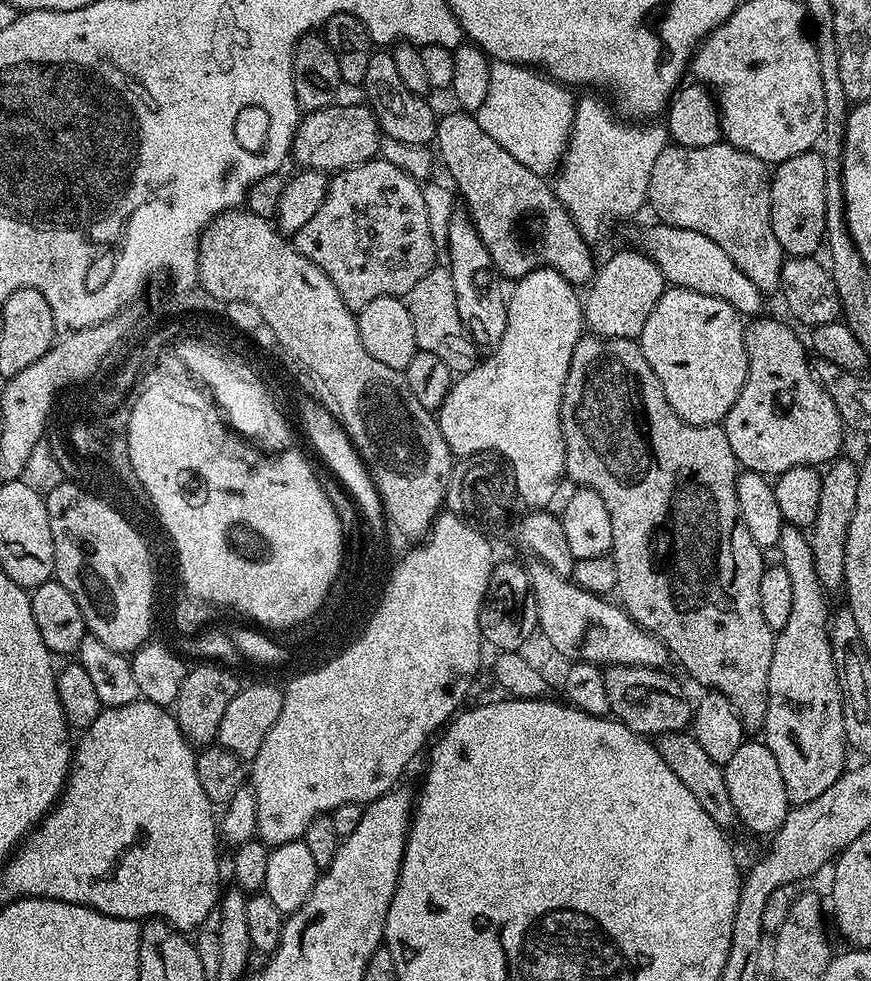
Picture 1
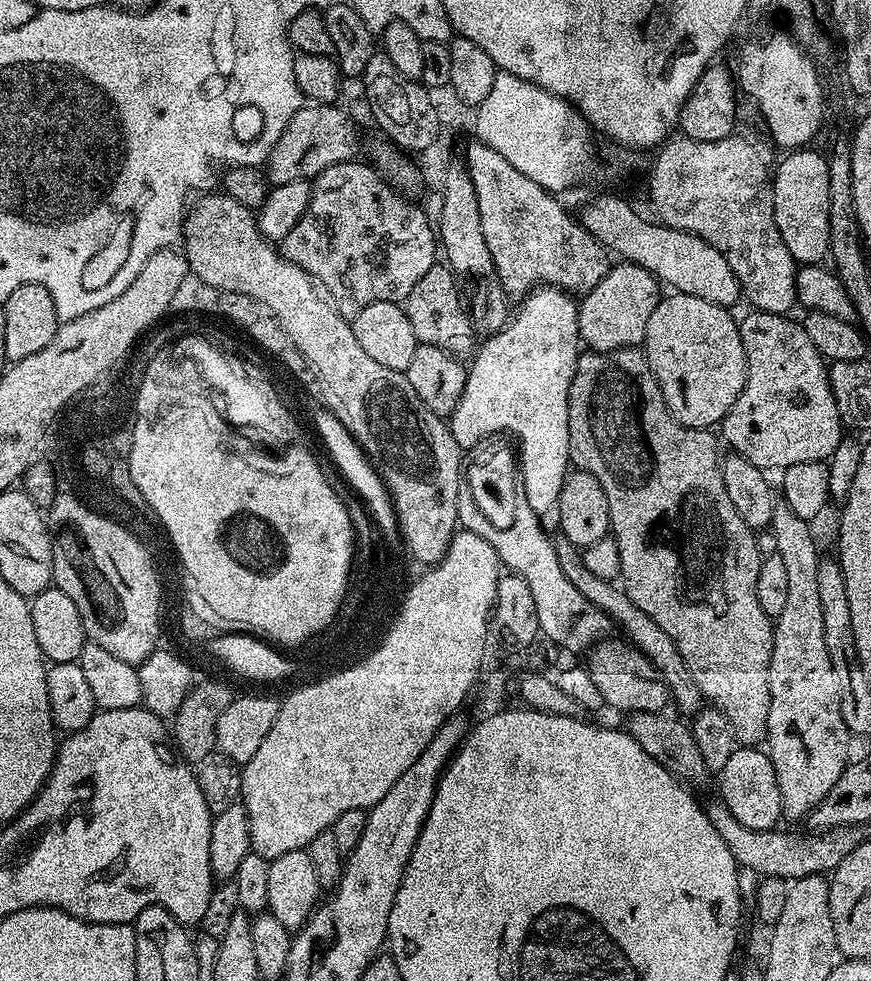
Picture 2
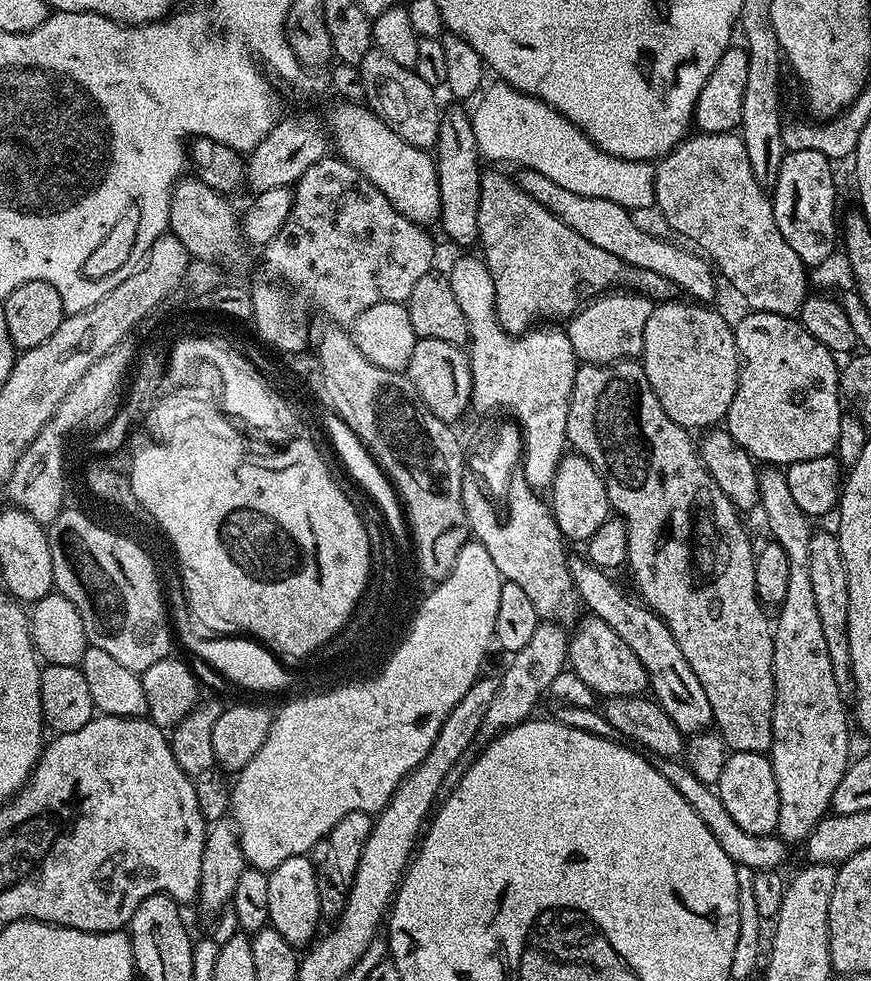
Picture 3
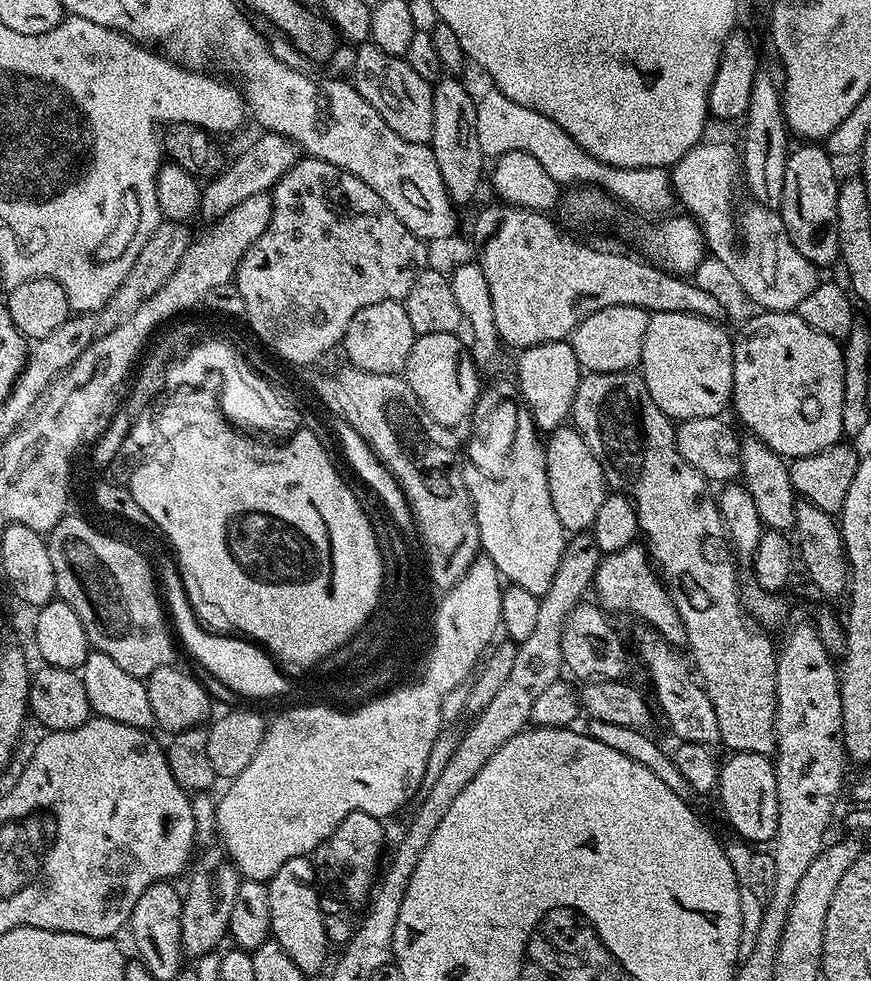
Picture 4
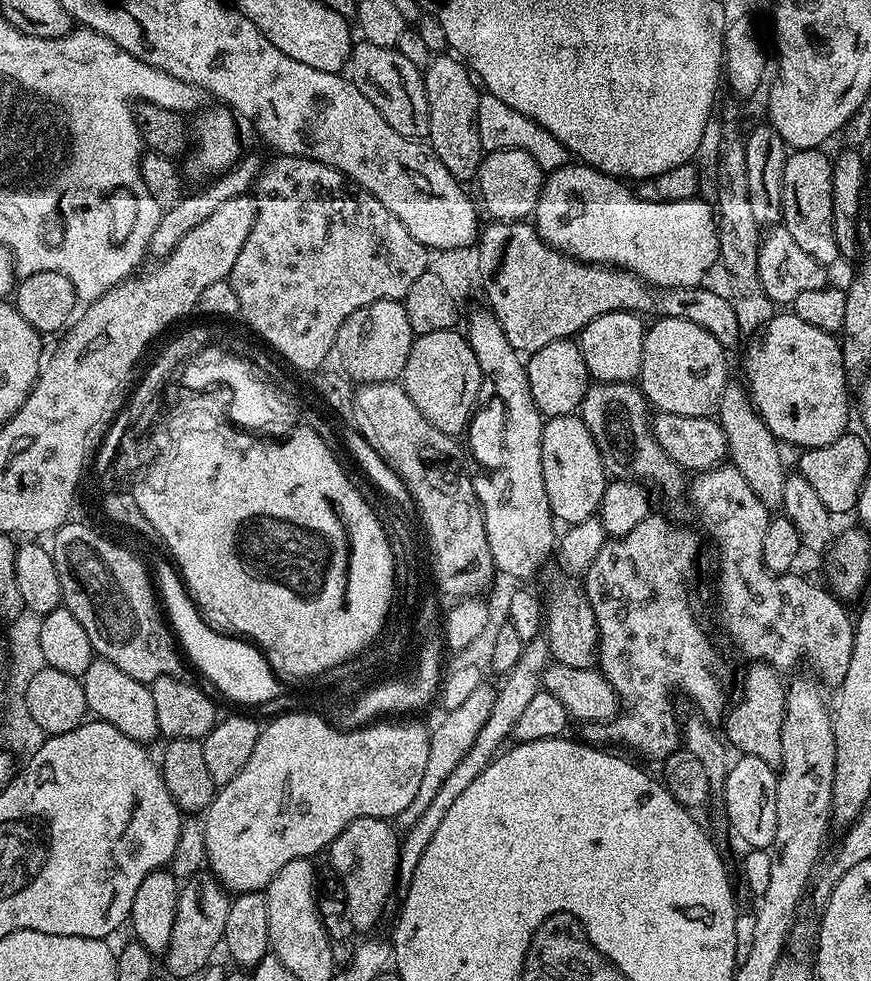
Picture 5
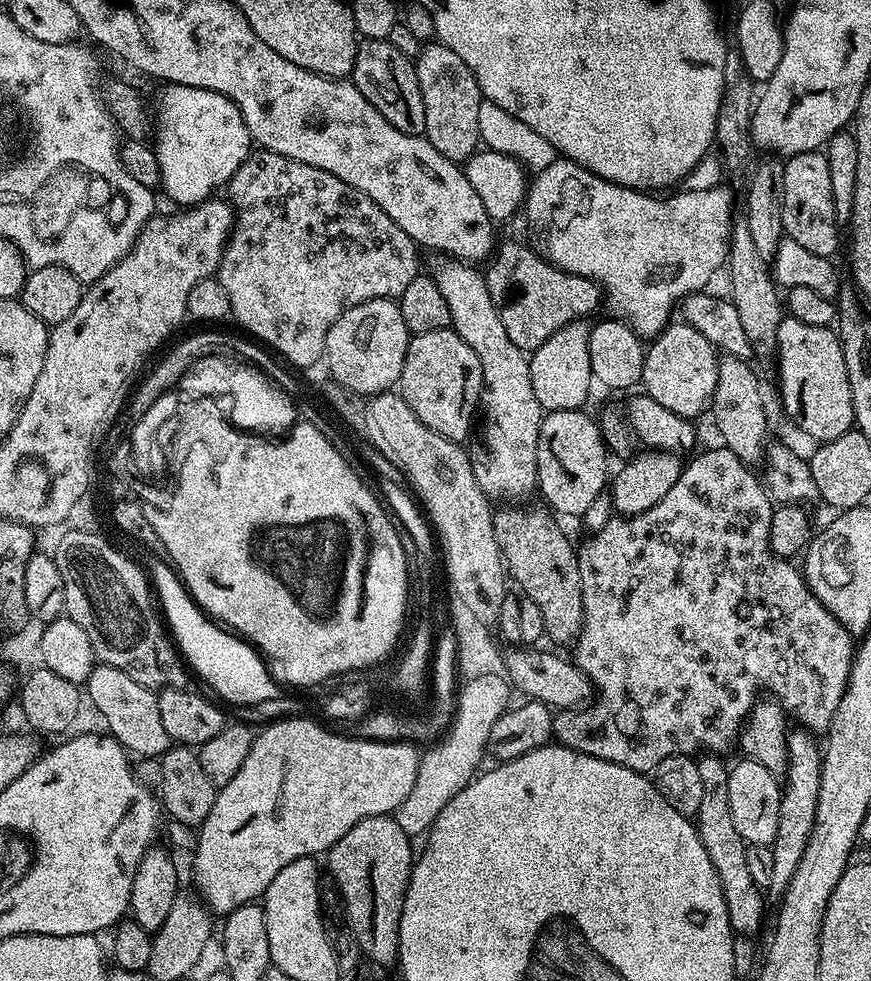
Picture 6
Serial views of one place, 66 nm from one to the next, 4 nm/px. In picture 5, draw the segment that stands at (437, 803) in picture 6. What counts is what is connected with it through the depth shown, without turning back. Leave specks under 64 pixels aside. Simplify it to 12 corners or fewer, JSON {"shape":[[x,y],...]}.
{"shape":[[477,686],[430,732],[418,794],[398,817],[407,830],[466,758],[494,710],[496,688]]}

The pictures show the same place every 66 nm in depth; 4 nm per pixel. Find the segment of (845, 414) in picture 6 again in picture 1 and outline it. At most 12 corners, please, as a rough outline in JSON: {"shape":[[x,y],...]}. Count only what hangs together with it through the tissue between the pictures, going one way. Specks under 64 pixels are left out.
{"shape":[[780,320],[745,327],[722,421],[741,469],[841,455],[838,406]]}

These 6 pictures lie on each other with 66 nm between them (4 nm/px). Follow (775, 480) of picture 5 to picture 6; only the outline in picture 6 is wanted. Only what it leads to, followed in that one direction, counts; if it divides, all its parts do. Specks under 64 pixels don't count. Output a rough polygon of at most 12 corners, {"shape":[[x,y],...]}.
{"shape":[[724,356],[710,413],[723,447],[766,456],[768,416],[753,365]]}

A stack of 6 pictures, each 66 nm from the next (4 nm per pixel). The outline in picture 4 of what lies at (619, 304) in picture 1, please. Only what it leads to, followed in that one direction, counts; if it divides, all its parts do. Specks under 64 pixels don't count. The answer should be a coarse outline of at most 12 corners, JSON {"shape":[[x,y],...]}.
{"shape":[[606,306],[572,332],[585,373],[631,372],[649,312]]}

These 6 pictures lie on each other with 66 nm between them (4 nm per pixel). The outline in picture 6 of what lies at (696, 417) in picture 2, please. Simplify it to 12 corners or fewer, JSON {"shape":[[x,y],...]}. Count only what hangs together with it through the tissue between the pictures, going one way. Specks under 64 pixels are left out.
{"shape":[[672,322],[647,345],[642,388],[674,414],[712,403],[719,365]]}

